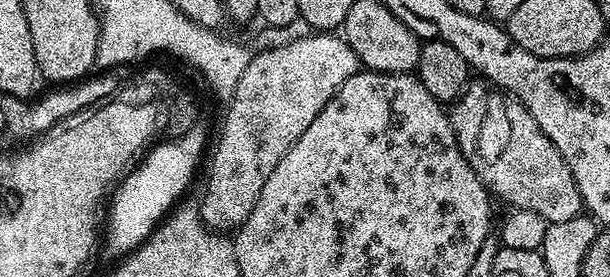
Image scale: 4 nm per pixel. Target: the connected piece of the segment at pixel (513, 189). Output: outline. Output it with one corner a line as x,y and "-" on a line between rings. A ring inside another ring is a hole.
470,85
461,97
452,103
451,121
467,164
471,164
479,180
485,183
486,190
494,199
502,198
503,201
510,202
508,205
512,209
535,212
548,223
578,217
583,210
581,193
575,184
575,176
571,176
571,168
567,168
563,156
559,156
559,148
551,144
551,140
542,132
531,112
520,100
492,85
480,85

